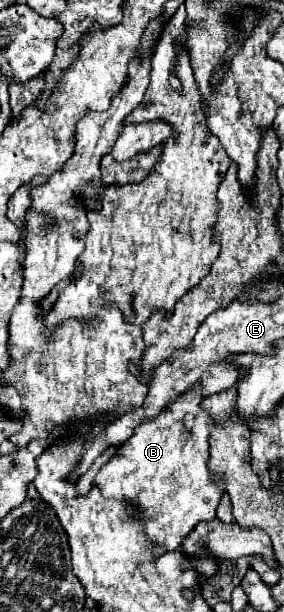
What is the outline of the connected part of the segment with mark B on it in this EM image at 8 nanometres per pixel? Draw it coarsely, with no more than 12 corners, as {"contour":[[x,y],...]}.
{"contour":[[195,386],[135,428],[101,468],[105,498],[131,500],[161,550],[213,520]]}

